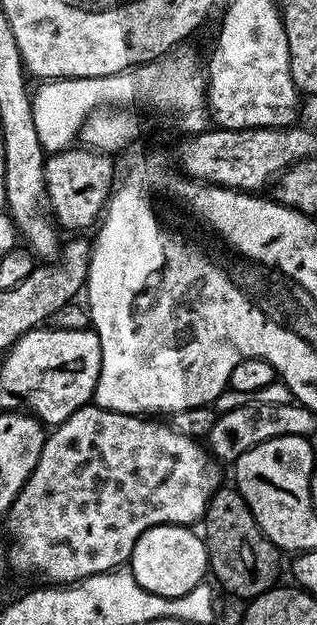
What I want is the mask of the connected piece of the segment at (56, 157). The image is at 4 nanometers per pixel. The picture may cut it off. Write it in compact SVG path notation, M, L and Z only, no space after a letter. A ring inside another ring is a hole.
M89 147L61 149L58 153L47 156L44 167L46 199L55 222L63 230L86 231L82 229L88 228L90 224L93 226L103 216L116 184L114 159L111 154L104 153L101 149Z

